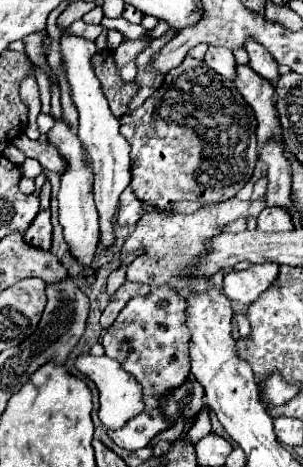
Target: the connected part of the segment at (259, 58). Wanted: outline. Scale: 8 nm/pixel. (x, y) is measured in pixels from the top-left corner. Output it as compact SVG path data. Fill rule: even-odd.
M247 42L245 46L247 54L249 54L249 66L259 74L263 76L265 80L269 80L273 86L277 84L279 80L279 64L275 58L271 58L271 54L267 50L263 50L263 46L259 46L259 42Z

